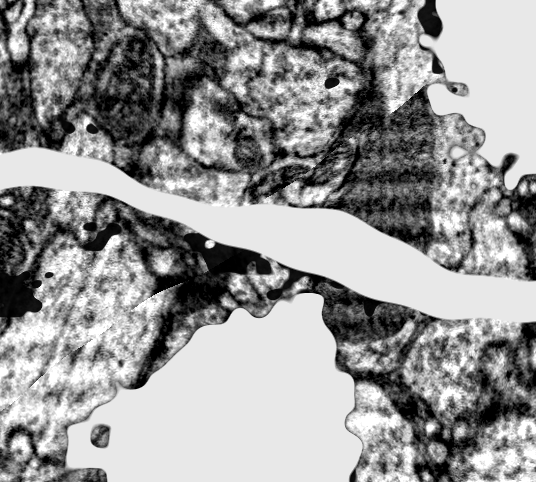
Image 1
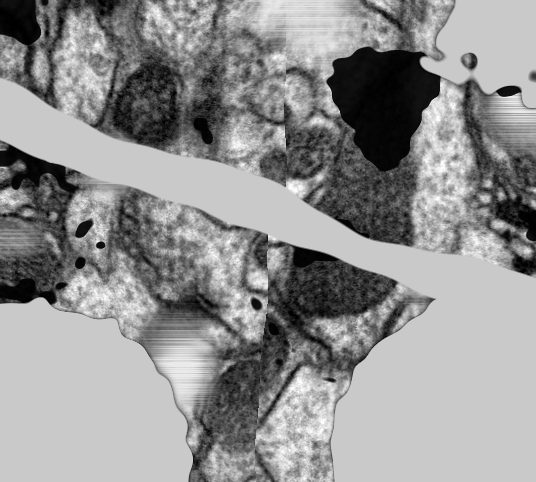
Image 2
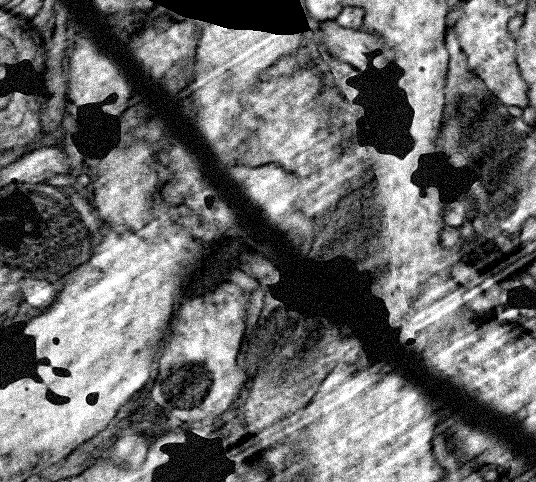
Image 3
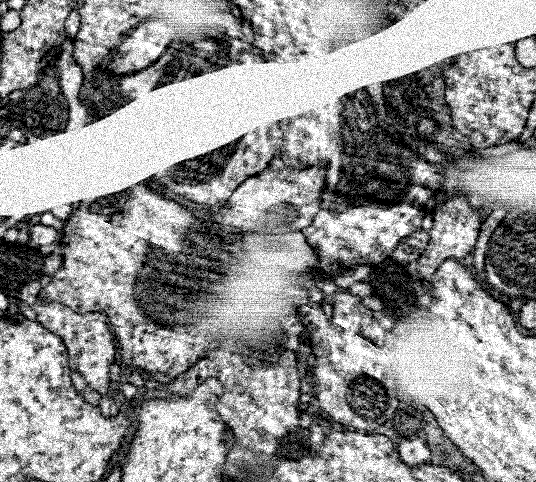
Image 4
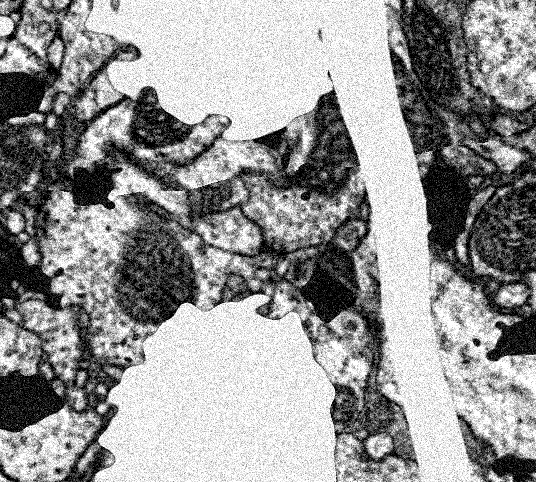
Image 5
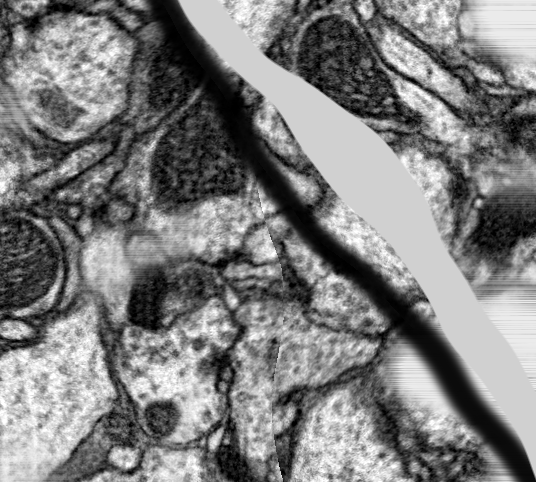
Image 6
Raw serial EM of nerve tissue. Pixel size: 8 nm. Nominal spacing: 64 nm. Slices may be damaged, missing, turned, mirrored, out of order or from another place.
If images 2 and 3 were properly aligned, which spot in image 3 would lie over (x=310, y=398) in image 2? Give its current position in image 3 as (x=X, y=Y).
(x=346, y=395)

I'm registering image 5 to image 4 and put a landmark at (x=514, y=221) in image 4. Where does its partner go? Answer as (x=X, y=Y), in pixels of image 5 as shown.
(x=504, y=201)

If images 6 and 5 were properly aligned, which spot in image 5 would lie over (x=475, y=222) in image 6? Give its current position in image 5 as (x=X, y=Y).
(x=26, y=253)

